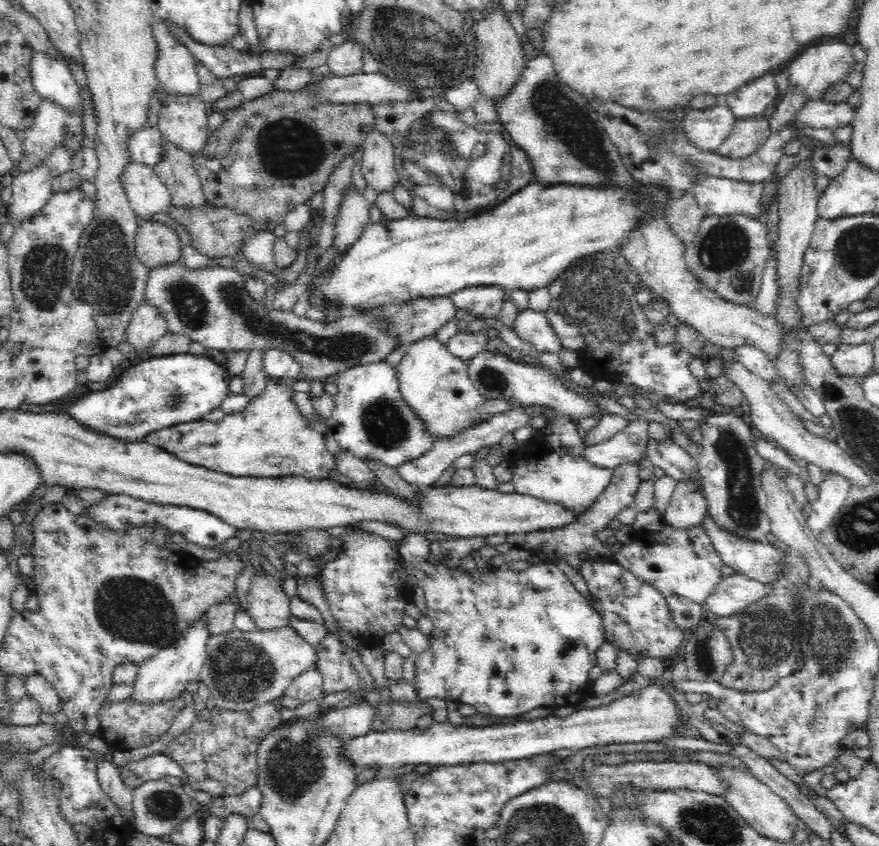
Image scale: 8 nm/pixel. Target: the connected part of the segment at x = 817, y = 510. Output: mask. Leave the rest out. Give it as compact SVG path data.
M831 472L819 484L818 499L807 510L806 523L812 537L818 537L827 530L843 506L850 490L850 483L844 477Z

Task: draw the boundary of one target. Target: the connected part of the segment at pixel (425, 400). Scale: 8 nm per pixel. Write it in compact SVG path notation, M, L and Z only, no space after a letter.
M436 335L410 343L400 364L394 369L402 400L419 420L423 432L435 442L454 438L498 414L524 408L522 403L512 399L488 397L480 393L468 376L467 362L456 358Z

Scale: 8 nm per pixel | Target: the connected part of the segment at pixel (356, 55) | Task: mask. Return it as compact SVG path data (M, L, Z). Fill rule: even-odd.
M352 40L342 42L333 48L328 56L327 66L334 76L360 73L363 66L363 46Z

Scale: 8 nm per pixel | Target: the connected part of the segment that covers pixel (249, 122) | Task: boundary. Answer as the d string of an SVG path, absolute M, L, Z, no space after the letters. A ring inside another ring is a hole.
M312 88L294 92L290 111L290 93L272 91L254 100L243 101L237 108L223 111L224 122L210 133L201 152L193 155L194 168L206 200L213 208L231 208L251 220L256 231L273 232L284 216L324 190L330 174L352 154L362 150L362 140L373 132L375 114L369 104L340 104L318 98Z

